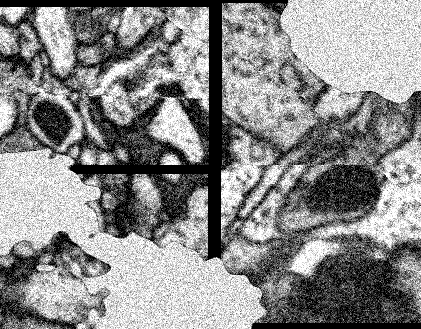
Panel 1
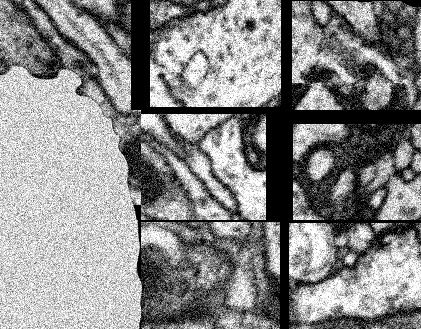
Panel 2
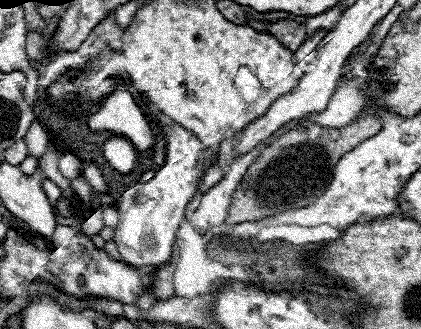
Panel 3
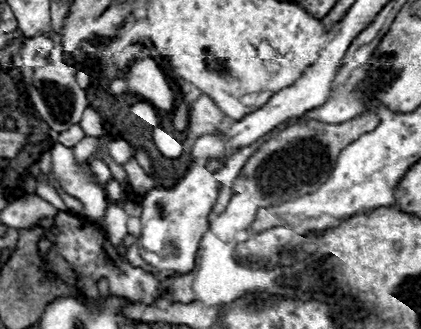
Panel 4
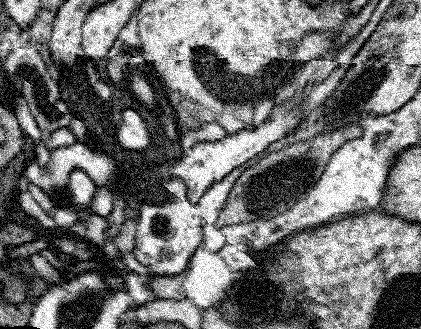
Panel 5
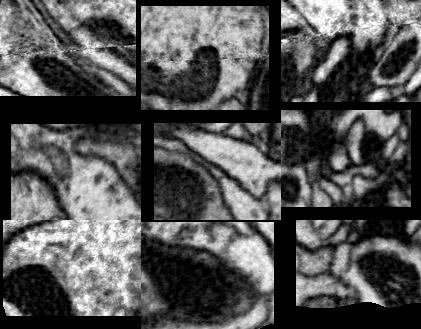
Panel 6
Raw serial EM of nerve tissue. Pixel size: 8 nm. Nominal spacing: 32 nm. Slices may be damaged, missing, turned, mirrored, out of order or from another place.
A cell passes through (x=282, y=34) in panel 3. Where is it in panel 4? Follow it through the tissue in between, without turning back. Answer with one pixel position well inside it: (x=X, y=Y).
(x=319, y=2)

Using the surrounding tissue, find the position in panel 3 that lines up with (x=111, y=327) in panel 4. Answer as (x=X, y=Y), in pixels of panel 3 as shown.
(x=91, y=322)

